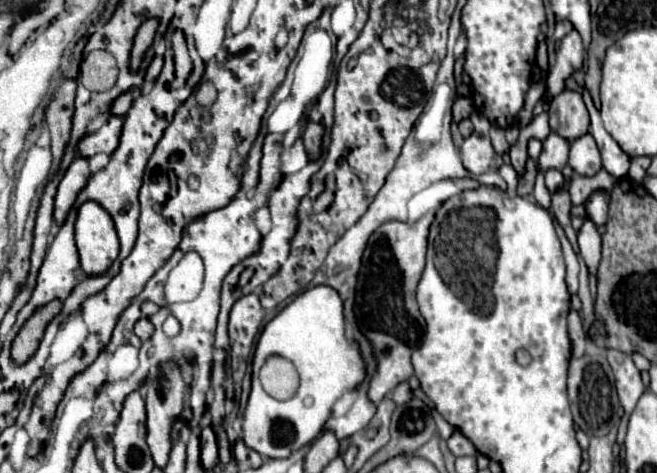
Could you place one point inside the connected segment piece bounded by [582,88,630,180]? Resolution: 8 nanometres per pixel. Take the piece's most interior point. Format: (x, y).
(616, 162)

